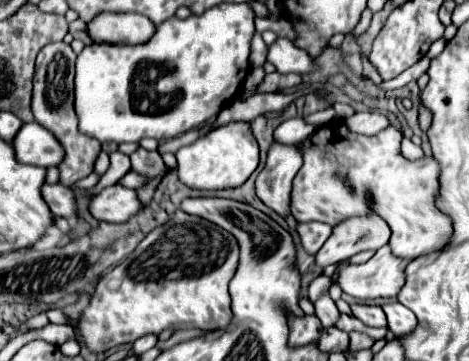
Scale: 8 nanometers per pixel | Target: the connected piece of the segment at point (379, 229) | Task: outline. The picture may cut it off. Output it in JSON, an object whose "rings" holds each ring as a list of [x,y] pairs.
{"rings":[[[378,216],[348,218],[340,222],[324,246],[316,252],[316,266],[326,268],[340,260],[348,260],[362,250],[378,250],[390,238],[388,224]]]}

